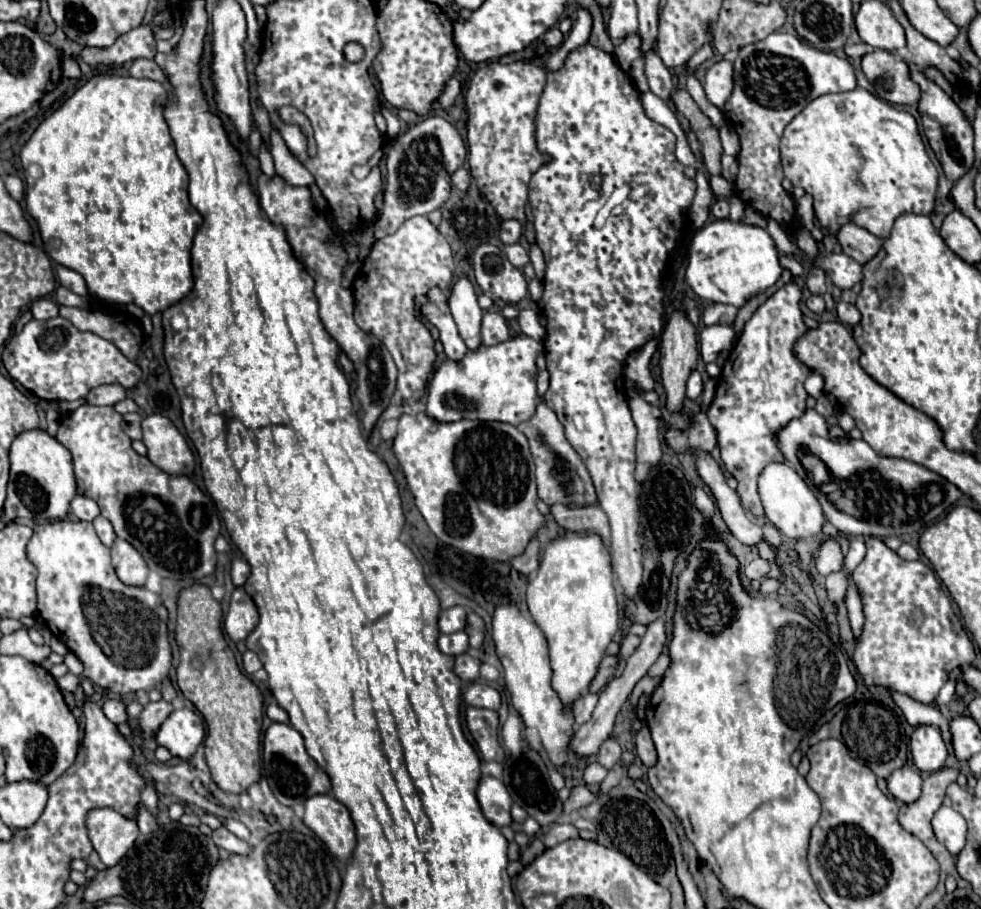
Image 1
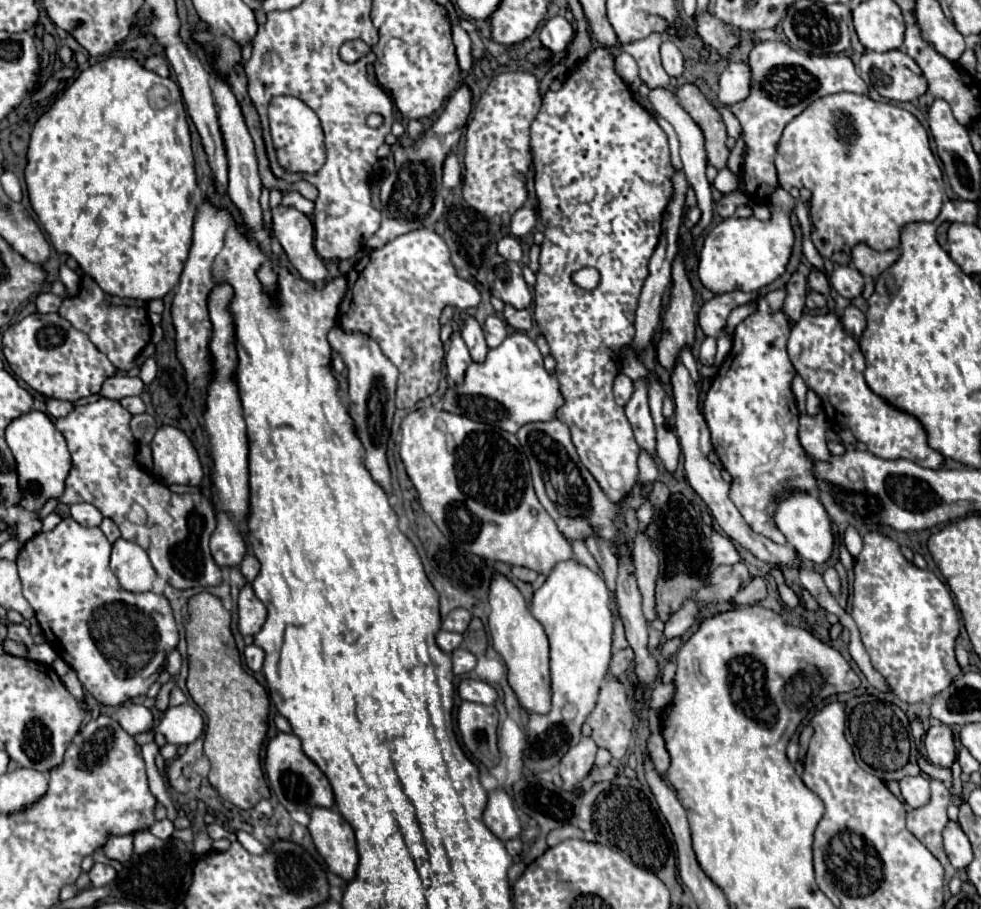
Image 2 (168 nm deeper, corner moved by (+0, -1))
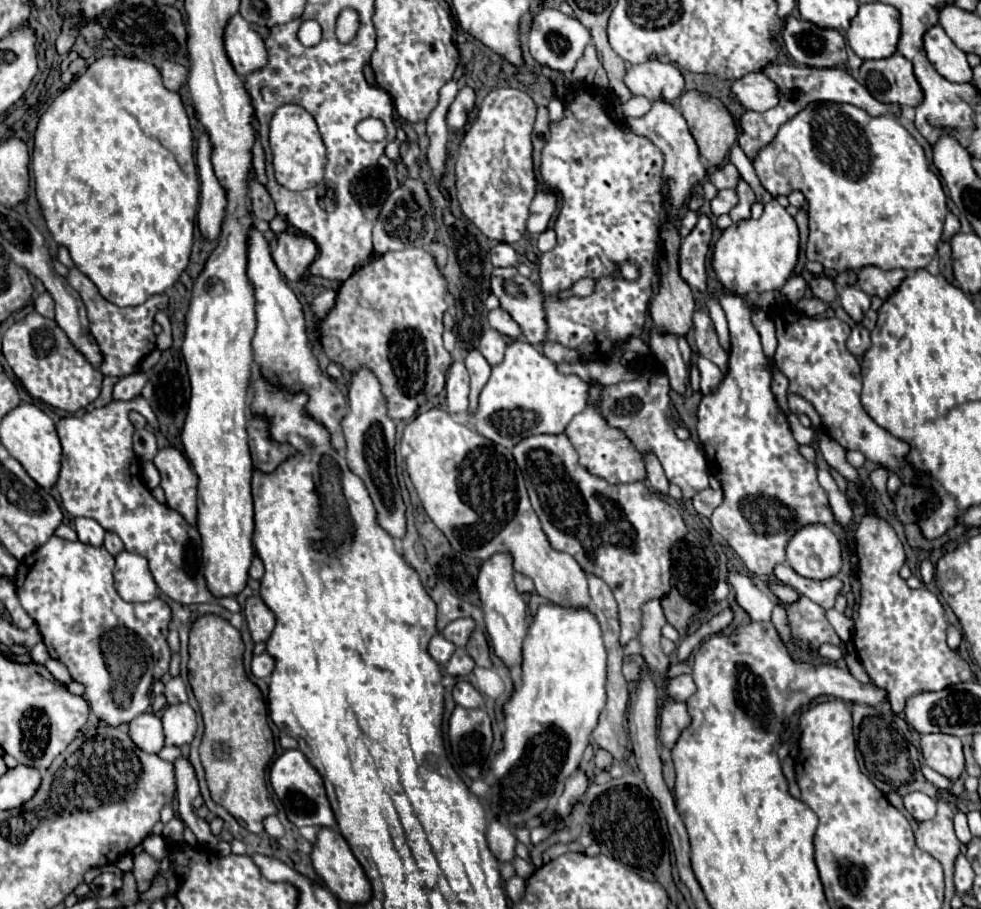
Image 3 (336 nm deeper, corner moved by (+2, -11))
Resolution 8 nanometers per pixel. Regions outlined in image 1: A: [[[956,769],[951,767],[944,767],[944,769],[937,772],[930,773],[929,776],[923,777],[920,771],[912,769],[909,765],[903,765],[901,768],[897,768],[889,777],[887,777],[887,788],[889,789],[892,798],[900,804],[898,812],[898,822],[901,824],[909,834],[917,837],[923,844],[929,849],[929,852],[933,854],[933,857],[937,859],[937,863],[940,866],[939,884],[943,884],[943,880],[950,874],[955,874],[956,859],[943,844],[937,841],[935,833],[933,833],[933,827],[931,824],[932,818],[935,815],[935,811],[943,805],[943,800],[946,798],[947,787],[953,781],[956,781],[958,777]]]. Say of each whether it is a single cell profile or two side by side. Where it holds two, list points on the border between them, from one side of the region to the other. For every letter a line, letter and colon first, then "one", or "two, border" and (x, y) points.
A: two, border (923, 777), (921, 779), (919, 795), (908, 803), (902, 802), (900, 804)

